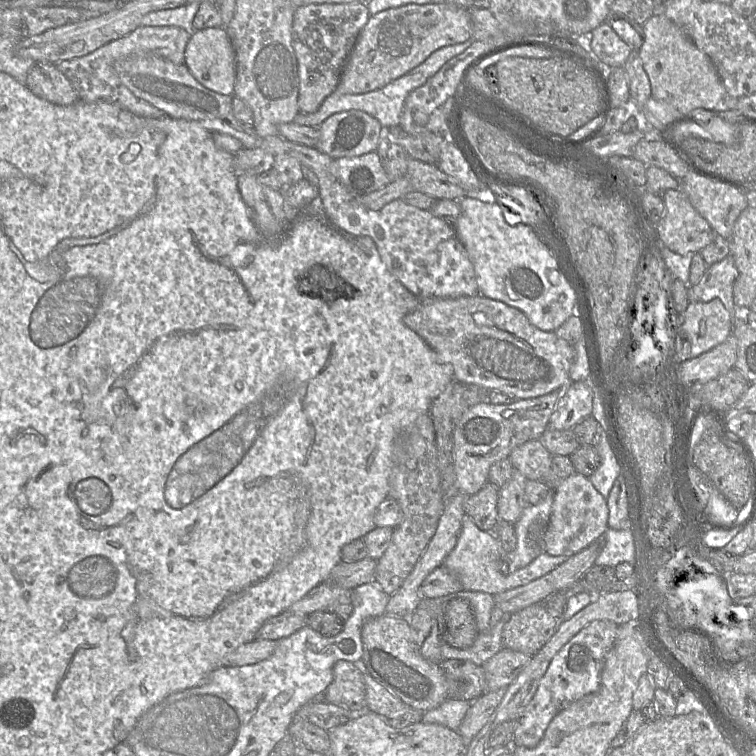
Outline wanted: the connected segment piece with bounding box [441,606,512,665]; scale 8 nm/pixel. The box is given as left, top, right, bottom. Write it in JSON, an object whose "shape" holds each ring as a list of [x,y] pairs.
{"shape":[[[495,606],[491,613],[489,630],[479,633],[470,647],[459,649],[445,642],[441,643],[443,660],[459,659],[471,661],[477,665],[484,664],[503,648],[502,630],[511,615]]]}

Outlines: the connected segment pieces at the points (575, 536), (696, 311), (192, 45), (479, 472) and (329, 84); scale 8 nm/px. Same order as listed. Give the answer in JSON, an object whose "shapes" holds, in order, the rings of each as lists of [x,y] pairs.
{"shapes":[[[[577,472],[562,480],[554,490],[553,505],[543,536],[543,551],[552,556],[572,556],[590,546],[608,529],[607,500],[590,479]]],[[[720,299],[709,302],[689,302],[684,314],[677,316],[680,329],[689,336],[691,358],[696,358],[723,343],[733,332],[735,318],[727,311]]],[[[224,27],[193,31],[185,47],[185,65],[204,87],[222,95],[233,95],[236,80],[235,51]]],[[[563,386],[536,398],[515,400],[513,403],[492,404],[483,401],[470,407],[454,429],[455,492],[466,497],[479,492],[488,483],[490,467],[529,440],[538,440],[548,429],[550,417],[558,400],[565,394]]],[[[365,1],[310,4],[296,8],[292,44],[298,63],[297,105],[300,112],[316,112],[323,101],[335,91],[343,66],[371,16]]]]}

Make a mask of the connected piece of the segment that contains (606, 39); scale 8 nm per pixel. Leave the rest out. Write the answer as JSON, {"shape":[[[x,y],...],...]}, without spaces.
{"shape":[[[608,20],[589,34],[589,48],[600,61],[610,67],[623,67],[632,51],[614,31]]]}

